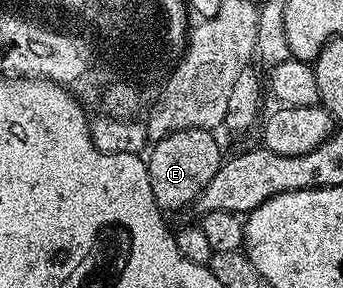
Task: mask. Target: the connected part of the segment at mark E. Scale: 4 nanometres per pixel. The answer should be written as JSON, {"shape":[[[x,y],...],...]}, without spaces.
{"shape":[[[183,128],[152,143],[147,154],[149,179],[151,192],[155,192],[155,200],[161,205],[162,211],[170,212],[169,210],[181,210],[184,206],[192,207],[203,188],[211,184],[211,176],[219,172],[223,161],[217,136],[212,130]]]}

